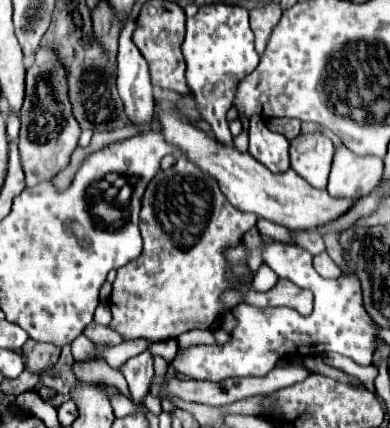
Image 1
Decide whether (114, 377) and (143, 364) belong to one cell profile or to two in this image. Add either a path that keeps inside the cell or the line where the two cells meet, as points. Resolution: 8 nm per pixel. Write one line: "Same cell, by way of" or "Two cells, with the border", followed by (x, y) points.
Two cells, with the border (118, 369), (119, 372), (121, 372), (121, 374), (125, 376), (125, 380), (127, 380), (127, 384), (129, 385), (129, 392), (131, 392), (130, 398)

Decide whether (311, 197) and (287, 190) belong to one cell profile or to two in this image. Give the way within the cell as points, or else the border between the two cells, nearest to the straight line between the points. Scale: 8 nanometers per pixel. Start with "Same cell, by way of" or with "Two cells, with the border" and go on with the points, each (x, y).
Same cell, by way of (299, 198)

